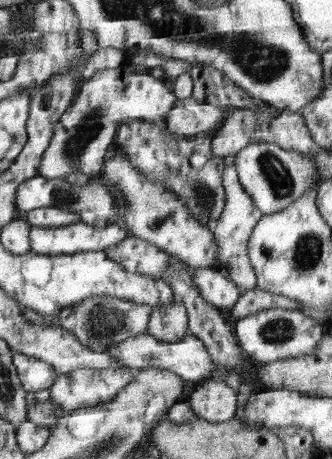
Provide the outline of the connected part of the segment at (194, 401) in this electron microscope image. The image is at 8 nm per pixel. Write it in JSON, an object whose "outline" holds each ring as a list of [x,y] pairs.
{"outline":[[[208,379],[198,384],[187,399],[197,418],[212,423],[232,420],[238,415],[241,406],[239,391],[228,387],[228,383],[219,379]]]}

